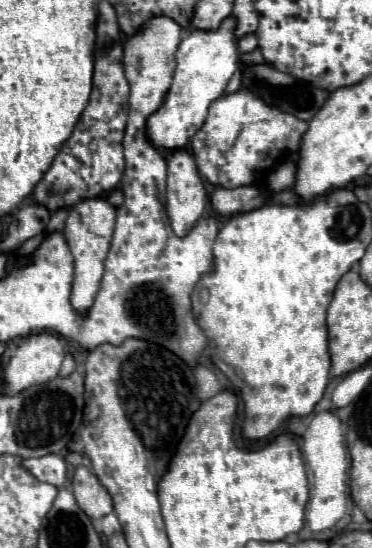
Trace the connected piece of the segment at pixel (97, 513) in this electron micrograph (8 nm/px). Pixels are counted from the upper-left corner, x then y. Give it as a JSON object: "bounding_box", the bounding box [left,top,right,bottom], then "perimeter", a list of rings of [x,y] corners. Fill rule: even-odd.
{"bounding_box":[72,466,112,518],"perimeter":[[[78,466],[72,478],[72,488],[78,506],[88,518],[102,518],[112,512],[112,498],[98,478],[84,466]]]}

